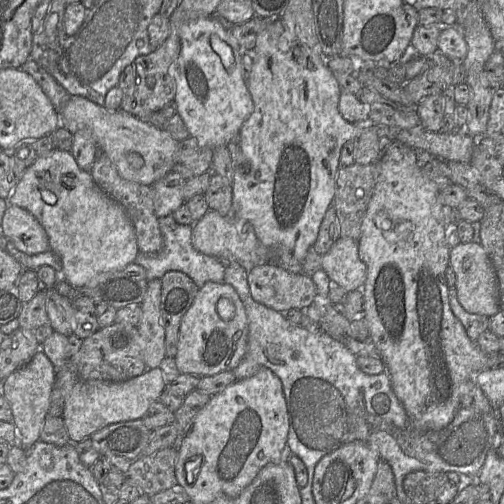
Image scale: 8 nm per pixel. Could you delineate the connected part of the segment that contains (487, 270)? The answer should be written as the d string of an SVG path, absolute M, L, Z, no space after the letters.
M473 241L457 244L450 250L449 264L456 275L458 300L467 312L491 317L500 310L496 271L481 244Z

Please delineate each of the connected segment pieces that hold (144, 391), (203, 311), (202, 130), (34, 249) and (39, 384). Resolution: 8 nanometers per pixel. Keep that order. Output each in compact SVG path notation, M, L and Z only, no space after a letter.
M160 367L146 369L141 375L121 382L77 382L65 401L62 416L70 442L80 443L109 424L141 419L150 405L159 400L164 389L165 380Z
M207 282L182 317L174 356L180 373L213 376L233 370L243 359L248 343L248 318L236 290L225 282Z
M212 16L199 17L180 27L181 51L175 69L177 113L189 134L201 146L215 149L227 146L240 133L244 122L254 110L242 65L245 50Z
M7 206L1 222L1 234L28 255L50 250L43 226L29 211L18 206Z
M41 350L21 368L12 372L4 381L3 395L11 405L13 423L18 429L21 447L29 451L40 440L41 430L49 412L55 369L52 362Z

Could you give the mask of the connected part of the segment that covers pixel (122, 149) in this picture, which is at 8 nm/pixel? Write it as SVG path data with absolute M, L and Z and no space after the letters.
M71 96L58 113L60 126L72 134L83 127L92 130L98 149L109 157L123 179L151 186L173 171L179 142L167 130L155 127L120 108L108 110L104 105L100 106L83 96Z

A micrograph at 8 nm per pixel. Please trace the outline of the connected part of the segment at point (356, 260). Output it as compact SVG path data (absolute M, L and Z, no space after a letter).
M340 237L323 255L318 254L313 247L308 251L301 272L312 275L318 269L323 270L332 281L347 292L362 289L367 278L367 267L359 257L358 240L347 237Z

